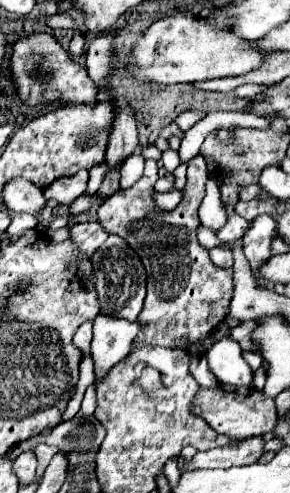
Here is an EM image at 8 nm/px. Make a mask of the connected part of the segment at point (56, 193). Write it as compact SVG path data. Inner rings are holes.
M86 169L80 170L74 176L58 178L56 182L44 188L44 196L46 200L56 200L58 204L74 202L86 190L88 179L89 171Z

